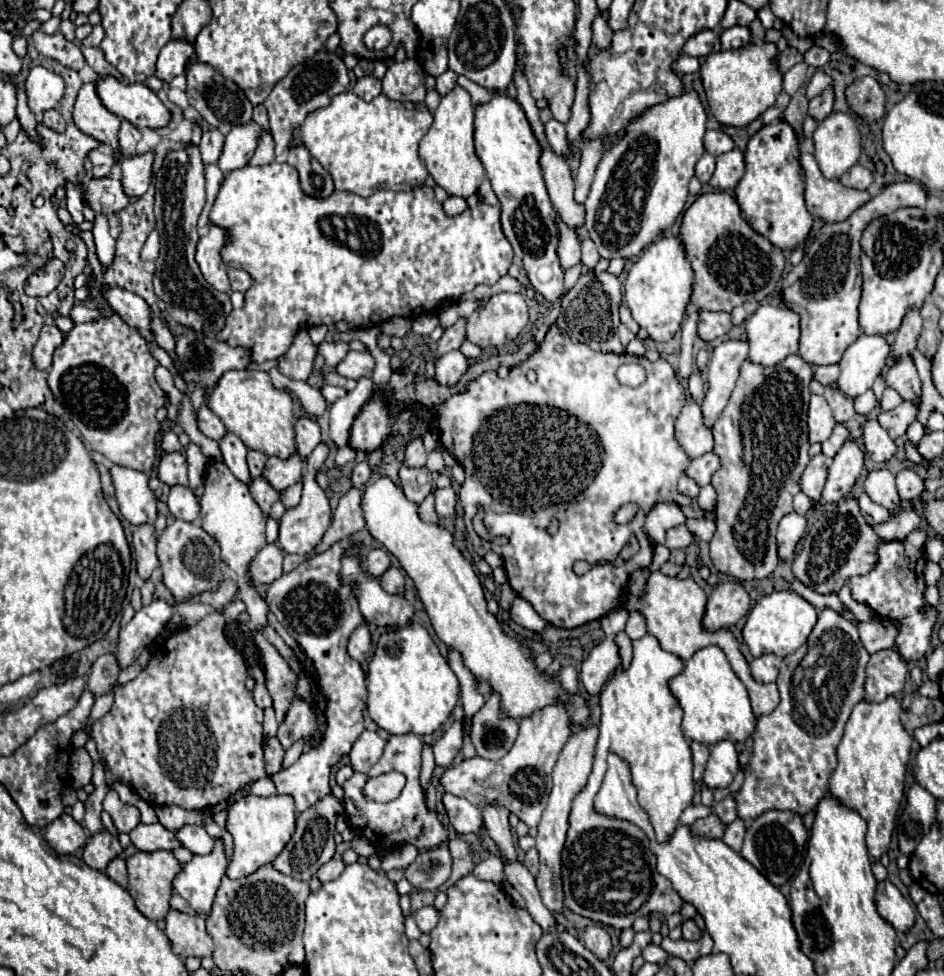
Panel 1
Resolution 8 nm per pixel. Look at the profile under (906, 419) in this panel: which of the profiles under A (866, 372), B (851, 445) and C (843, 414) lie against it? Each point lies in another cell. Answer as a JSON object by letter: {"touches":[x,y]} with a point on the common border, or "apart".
{"A":"apart","B":"apart","C":"apart"}

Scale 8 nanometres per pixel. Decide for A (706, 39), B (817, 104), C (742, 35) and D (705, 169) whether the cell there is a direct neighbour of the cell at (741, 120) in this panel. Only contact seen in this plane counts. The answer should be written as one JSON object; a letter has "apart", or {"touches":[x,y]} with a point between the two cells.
{"A":{"touches":[708,55]},"B":"apart","C":{"touches":[741,46]},"D":"apart"}

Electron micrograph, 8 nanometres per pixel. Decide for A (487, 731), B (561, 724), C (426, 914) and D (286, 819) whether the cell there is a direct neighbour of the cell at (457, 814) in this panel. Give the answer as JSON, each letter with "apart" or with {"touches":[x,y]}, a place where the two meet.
{"A":"apart","B":{"touches":[465,799]},"C":"apart","D":"apart"}

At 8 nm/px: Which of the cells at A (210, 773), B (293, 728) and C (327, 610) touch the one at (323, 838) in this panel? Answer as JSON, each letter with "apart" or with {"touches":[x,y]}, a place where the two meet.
{"A":"apart","B":"apart","C":{"touches":[314,803]}}

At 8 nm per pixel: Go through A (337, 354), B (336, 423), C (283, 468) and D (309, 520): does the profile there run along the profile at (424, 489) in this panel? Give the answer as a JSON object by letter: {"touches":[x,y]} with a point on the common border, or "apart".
{"A":"apart","B":"apart","C":"apart","D":"apart"}

